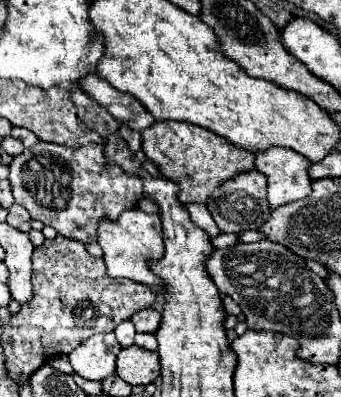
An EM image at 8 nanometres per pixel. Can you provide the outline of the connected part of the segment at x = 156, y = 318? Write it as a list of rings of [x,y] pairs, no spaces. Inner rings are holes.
[[[140,309],[132,315],[132,323],[136,325],[136,331],[150,331],[154,333],[160,325],[160,311],[156,309]]]

